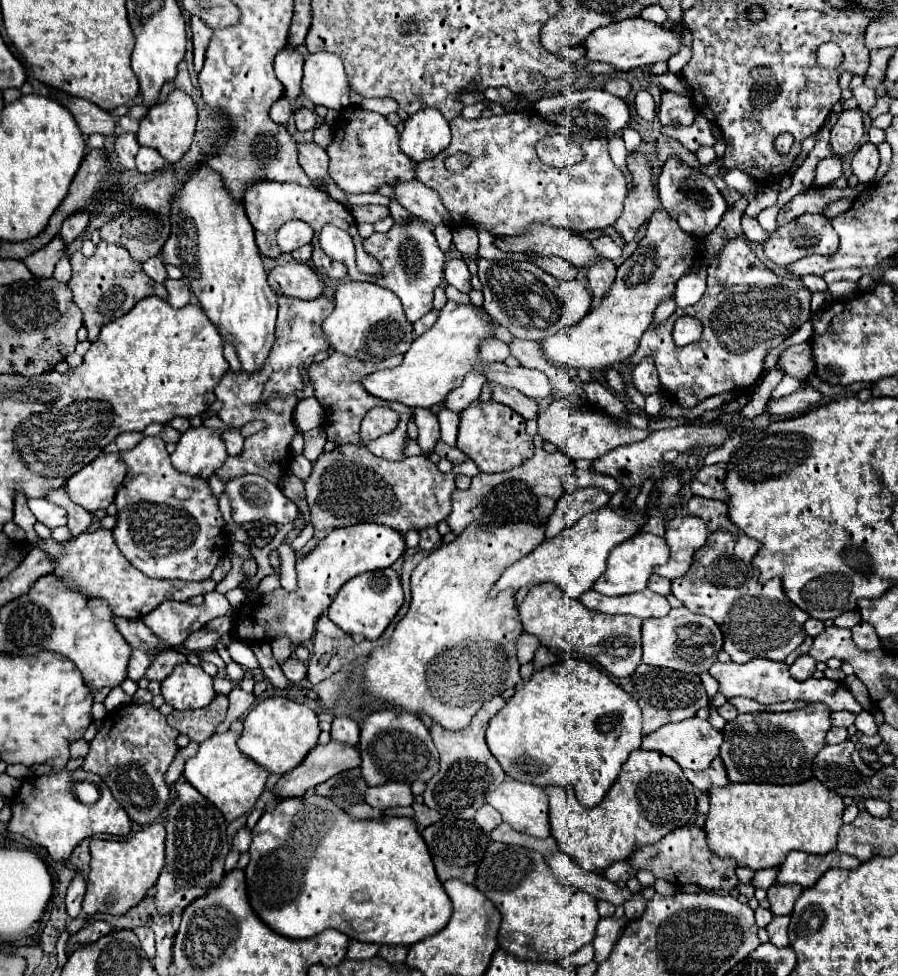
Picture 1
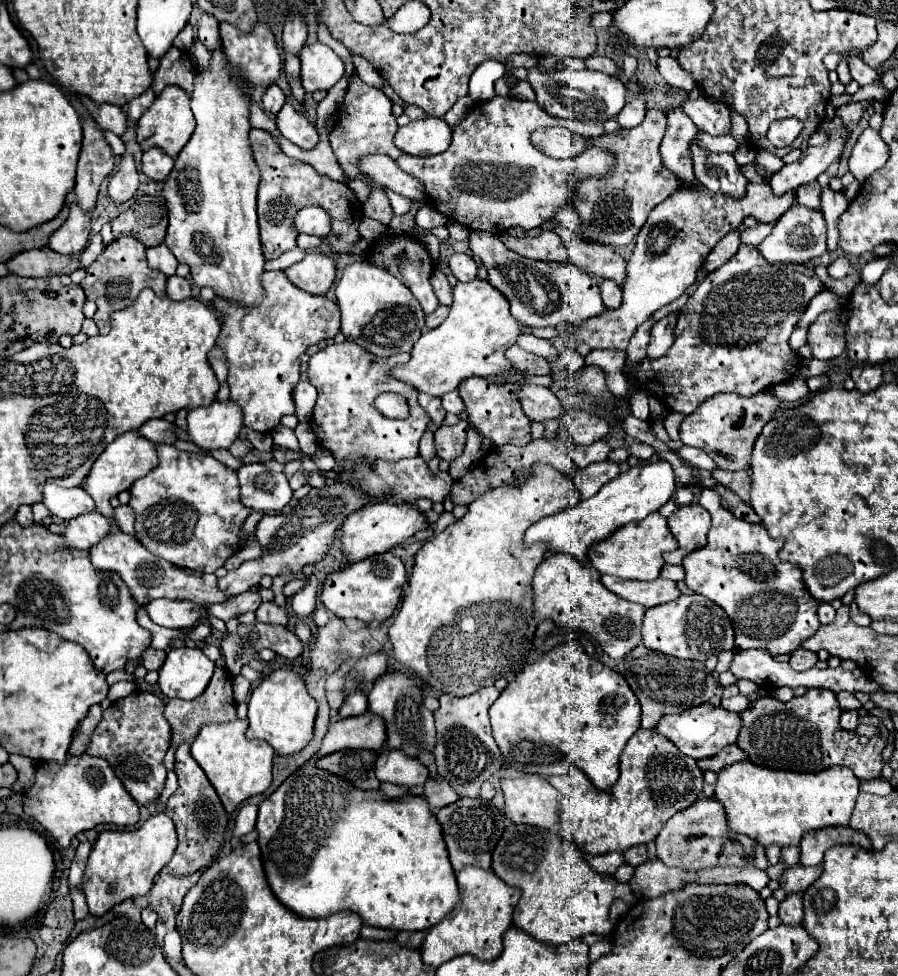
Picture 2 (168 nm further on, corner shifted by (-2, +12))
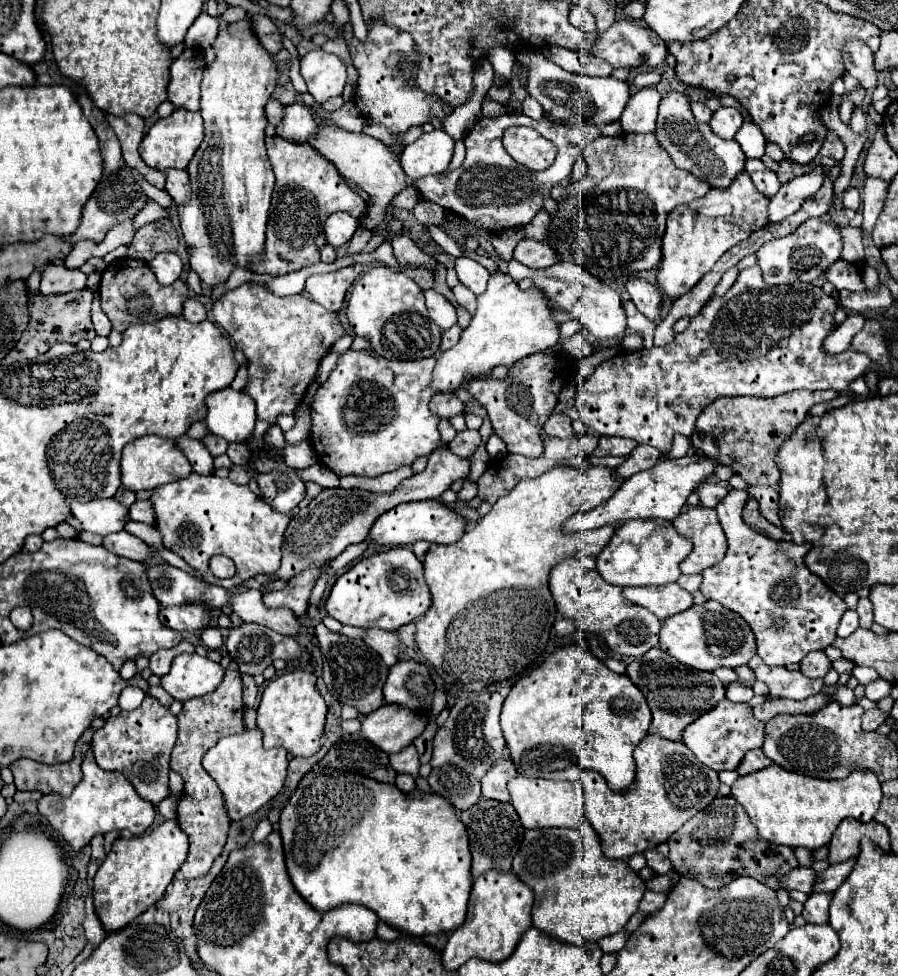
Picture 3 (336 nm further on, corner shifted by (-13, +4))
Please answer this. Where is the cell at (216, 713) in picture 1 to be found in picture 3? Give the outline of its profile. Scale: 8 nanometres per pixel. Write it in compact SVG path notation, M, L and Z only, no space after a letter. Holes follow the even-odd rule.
M224 656L220 664L226 668L226 676L224 676L220 688L216 688L214 692L210 692L202 698L192 698L192 700L184 702L184 708L178 714L178 742L174 744L172 758L170 758L170 768L176 770L178 774L182 774L182 778L186 780L182 798L178 802L178 824L190 838L190 854L180 868L184 878L198 878L198 876L208 874L214 858L220 856L220 852L226 844L226 836L228 836L228 828L230 828L230 818L228 818L228 812L224 806L222 792L220 792L218 784L212 780L212 776L202 766L204 754L216 744L218 738L230 736L230 734L240 734L246 728L242 722L244 702L242 702L240 672L234 672L228 668L228 664L230 664L228 656Z

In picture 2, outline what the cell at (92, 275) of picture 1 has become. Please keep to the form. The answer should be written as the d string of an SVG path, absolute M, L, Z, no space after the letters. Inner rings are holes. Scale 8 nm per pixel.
M123 236L115 242L111 242L103 250L103 254L87 268L87 276L81 282L81 288L83 288L85 296L97 304L95 322L99 326L99 334L107 334L111 312L131 306L143 288L151 288L157 296L165 296L165 282L167 282L167 276L163 272L151 270L147 266L145 246L131 236Z

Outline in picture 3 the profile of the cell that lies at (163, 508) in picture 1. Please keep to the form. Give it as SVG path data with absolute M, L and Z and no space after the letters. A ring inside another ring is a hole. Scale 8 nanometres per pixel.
M190 472L186 478L158 486L152 492L150 502L156 514L156 528L162 534L164 548L184 558L184 562L198 570L206 582L234 588L258 574L276 572L282 554L282 536L292 516L272 510L248 486L236 484L230 478L220 478L216 474L202 476L198 472ZM216 554L224 554L234 560L234 578L220 580L212 576L208 562Z

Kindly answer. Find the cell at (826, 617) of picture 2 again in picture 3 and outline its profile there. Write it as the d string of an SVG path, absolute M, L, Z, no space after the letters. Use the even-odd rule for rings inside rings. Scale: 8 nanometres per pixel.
M846 610L838 626L838 636L850 636L856 628L858 628L858 614L854 610Z

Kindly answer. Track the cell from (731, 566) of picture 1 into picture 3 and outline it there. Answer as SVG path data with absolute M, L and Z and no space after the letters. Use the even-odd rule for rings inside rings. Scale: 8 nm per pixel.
M730 490L716 506L728 538L728 552L722 562L702 572L704 580L700 592L708 600L716 600L734 610L750 624L756 636L758 656L768 666L798 664L808 652L824 650L834 642L846 604L842 596L834 596L834 592L806 568L804 556L808 544L772 540L742 522L746 498L746 490ZM774 598L778 598L778 602Z

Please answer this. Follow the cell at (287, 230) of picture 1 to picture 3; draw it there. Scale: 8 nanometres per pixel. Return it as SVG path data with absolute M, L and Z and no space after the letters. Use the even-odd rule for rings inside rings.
M334 212L326 224L324 224L324 234L326 234L326 242L334 248L346 244L352 234L358 228L358 220L354 220L350 214L346 212Z

